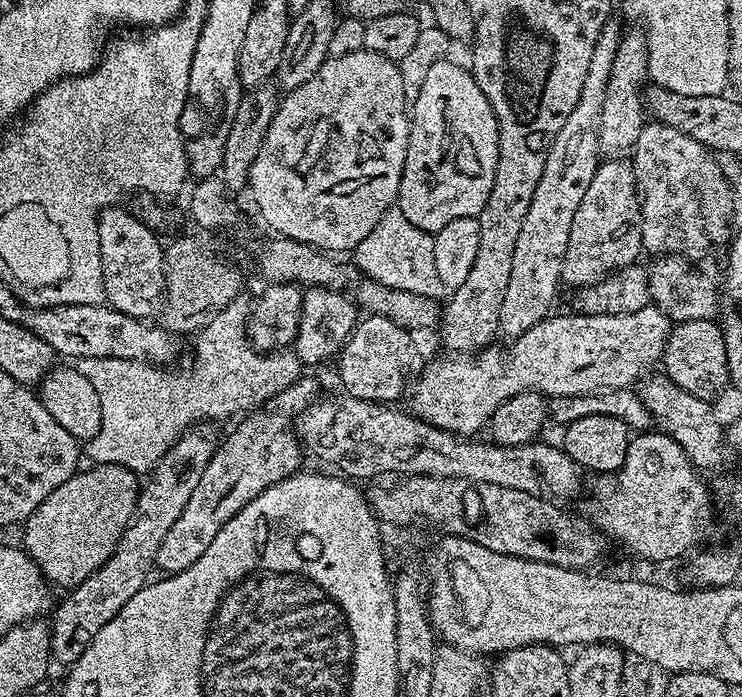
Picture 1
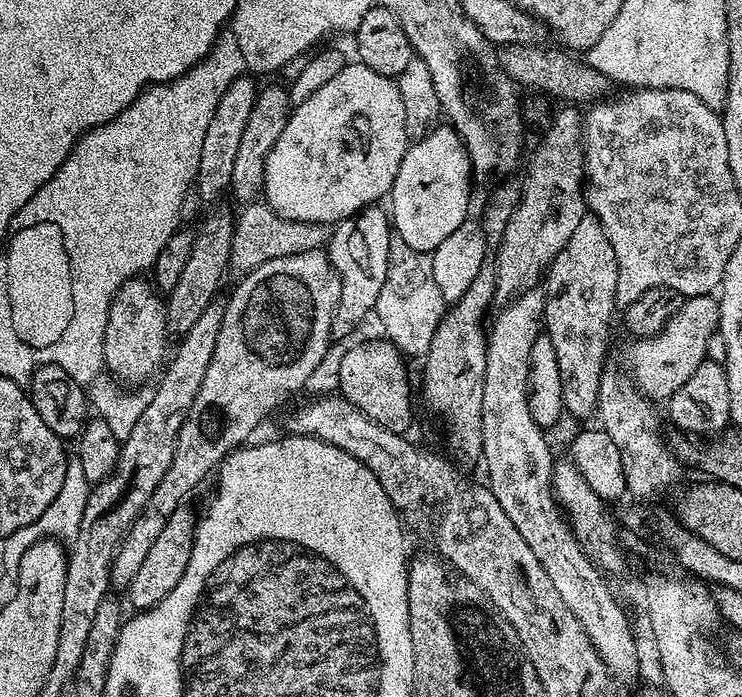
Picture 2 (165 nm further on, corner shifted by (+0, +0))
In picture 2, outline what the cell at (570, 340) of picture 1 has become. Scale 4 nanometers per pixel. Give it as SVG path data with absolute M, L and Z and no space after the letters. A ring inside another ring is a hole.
M715 295L687 297L658 335L642 336L631 341L627 375L643 396L653 402L667 402L678 386L684 386L690 374L704 363L710 338L717 335L719 327L720 301Z

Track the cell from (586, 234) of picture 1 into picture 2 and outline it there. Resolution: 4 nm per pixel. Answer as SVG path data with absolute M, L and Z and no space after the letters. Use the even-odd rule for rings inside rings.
M586 214L582 218L582 222L578 222L578 226L574 229L574 234L570 234L570 242L566 242L566 246L562 246L562 250L552 260L546 273L546 284L548 280L548 288L546 287L546 295L544 297L544 322L543 331L550 338L550 342L554 342L554 351L558 354L558 374L562 374L562 402L564 403L564 411L570 417L577 416L578 419L584 420L590 417L596 410L596 399L600 393L600 379L606 370L604 359L608 356L608 327L612 324L612 315L618 312L616 303L616 287L618 286L618 258L614 258L614 246L610 246L610 238L606 234L606 230L598 222L598 218L591 214Z

